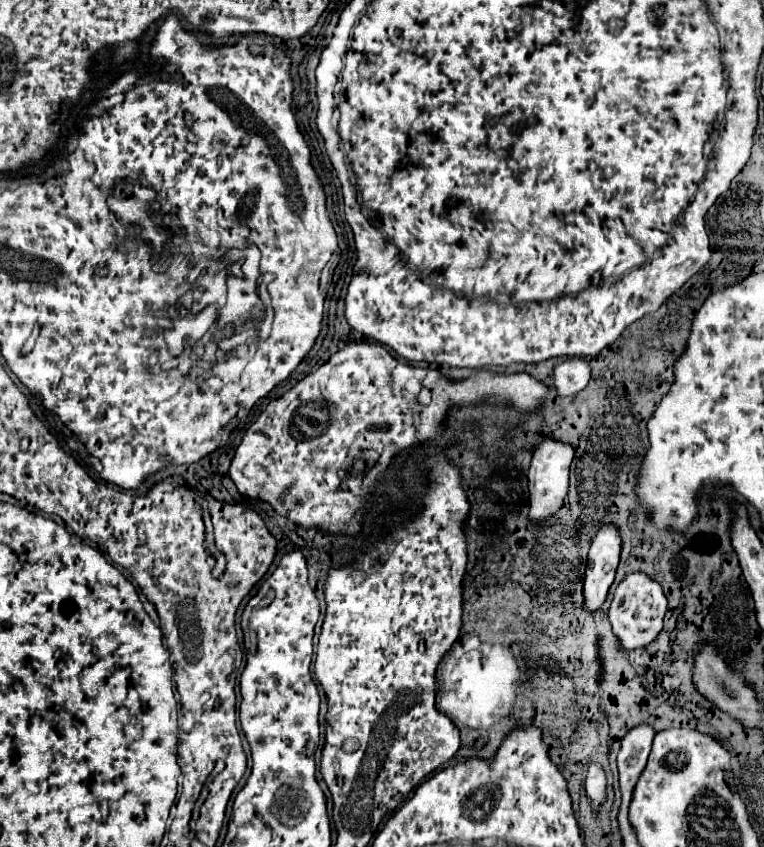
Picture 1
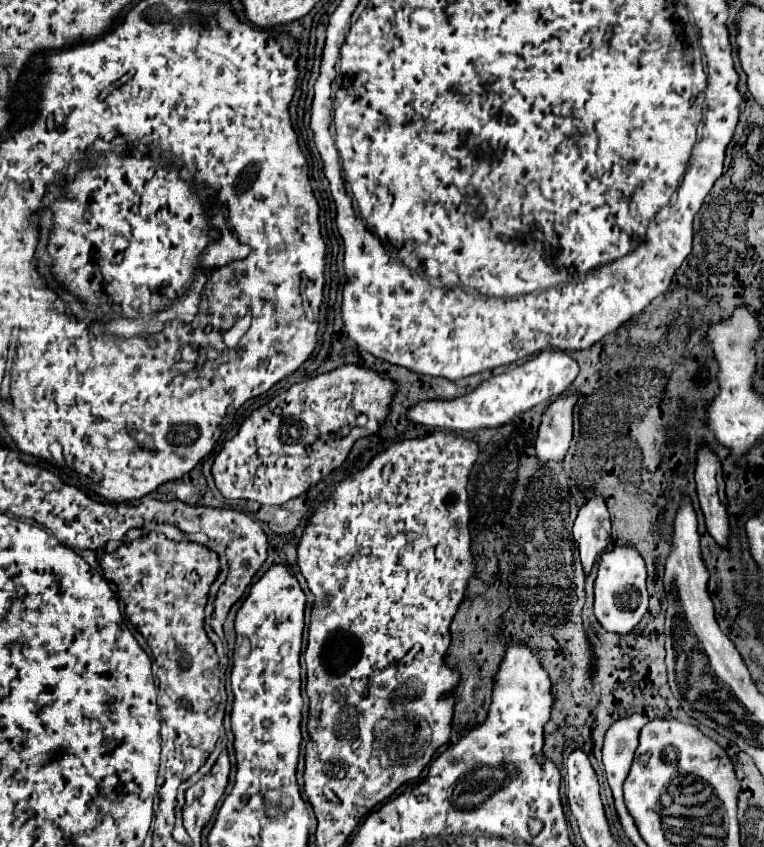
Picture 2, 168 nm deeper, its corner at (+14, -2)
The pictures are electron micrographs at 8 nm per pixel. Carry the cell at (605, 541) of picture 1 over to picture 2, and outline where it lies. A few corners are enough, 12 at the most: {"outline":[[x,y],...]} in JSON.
{"outline":[[587,499],[573,525],[583,573],[611,543],[609,511]]}

